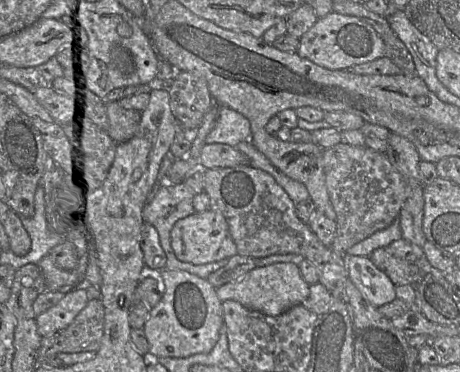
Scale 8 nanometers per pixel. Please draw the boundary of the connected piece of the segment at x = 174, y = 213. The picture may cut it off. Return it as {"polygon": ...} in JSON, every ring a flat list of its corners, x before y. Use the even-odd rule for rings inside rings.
{"polygon":[[166,182,165,184,161,185,156,192,151,193,150,199,143,208,142,215,144,223,150,223,157,229,159,233,160,244,165,252,167,259,167,269,185,271,200,278,207,279,211,273,224,267,227,264,228,259,223,259,217,262,203,265,193,265,178,260,171,246,171,230,174,224,178,220,185,218,195,212,193,208,194,196,195,193,185,182,178,184,170,184]]}

